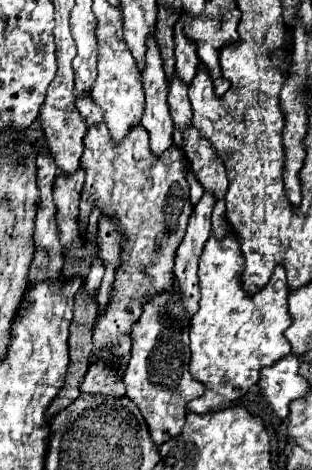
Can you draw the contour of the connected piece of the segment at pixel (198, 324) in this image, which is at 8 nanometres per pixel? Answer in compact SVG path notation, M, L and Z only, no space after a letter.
M228 226L224 238L210 236L200 256L200 310L190 324L190 372L204 382L206 390L198 400L188 404L188 410L204 414L214 408L228 406L248 392L260 378L260 368L270 366L290 354L290 344L284 336L292 316L288 316L288 286L282 264L274 268L272 278L256 294L244 292L240 276L244 272L244 256L236 232Z

